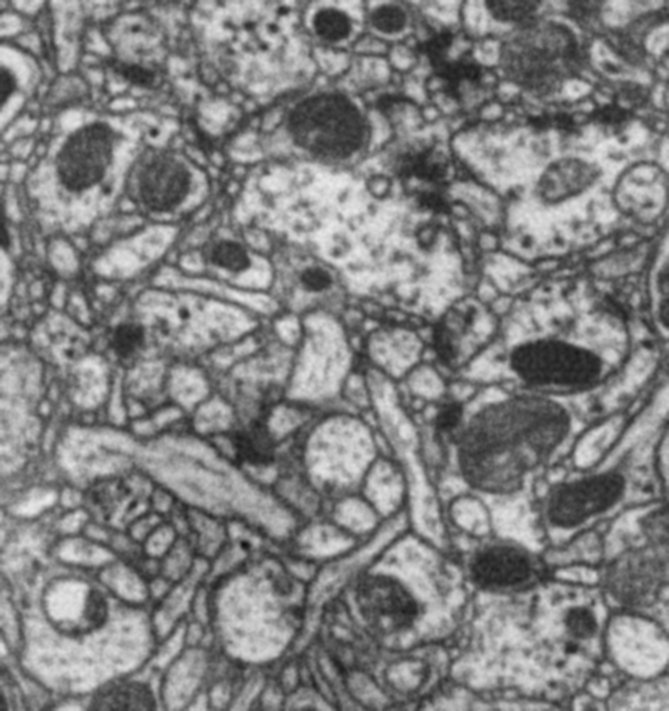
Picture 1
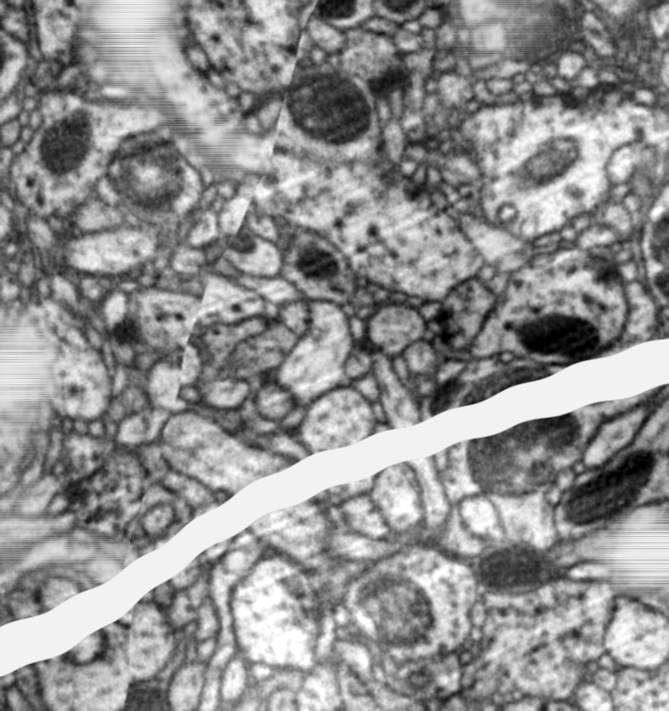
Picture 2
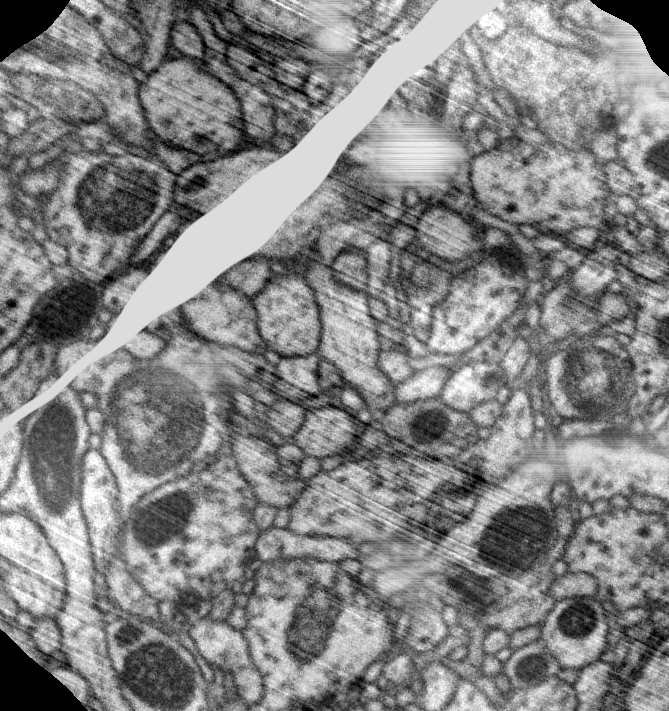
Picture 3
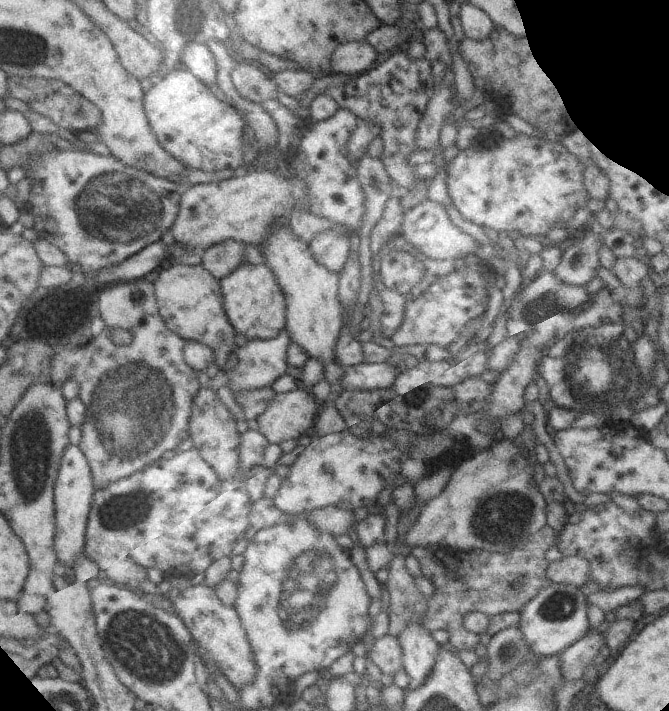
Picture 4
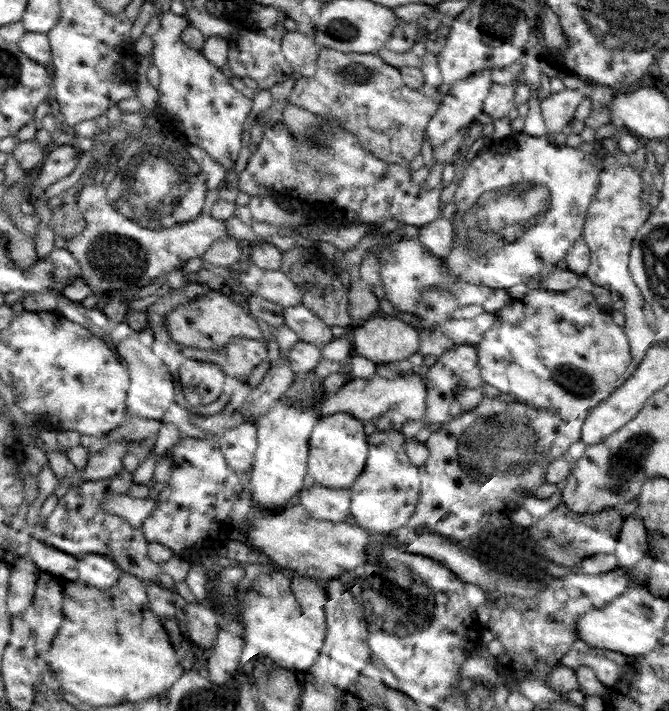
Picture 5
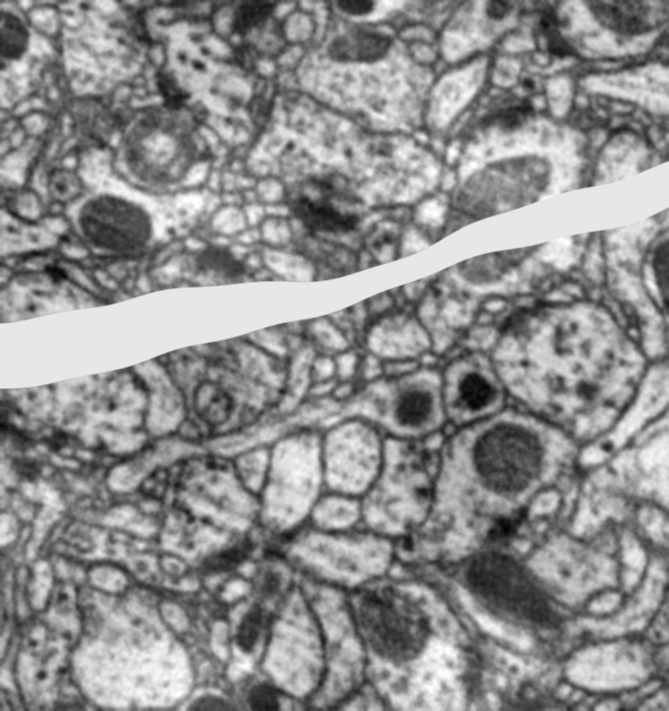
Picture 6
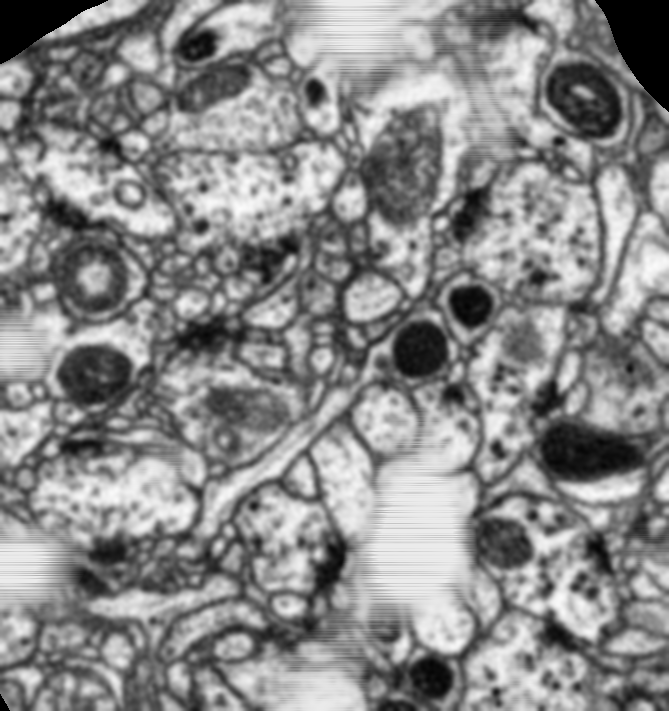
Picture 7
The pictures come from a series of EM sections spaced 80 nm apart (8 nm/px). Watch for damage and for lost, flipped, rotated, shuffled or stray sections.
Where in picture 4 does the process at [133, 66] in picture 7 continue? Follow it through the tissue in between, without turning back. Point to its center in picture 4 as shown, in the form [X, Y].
[576, 659]

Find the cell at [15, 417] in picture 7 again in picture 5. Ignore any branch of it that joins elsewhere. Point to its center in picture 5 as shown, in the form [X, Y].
[61, 270]

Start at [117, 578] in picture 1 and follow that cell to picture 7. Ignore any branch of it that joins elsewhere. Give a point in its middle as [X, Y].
[232, 646]

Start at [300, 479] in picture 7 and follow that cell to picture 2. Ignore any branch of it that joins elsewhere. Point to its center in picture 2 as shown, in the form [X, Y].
[273, 402]

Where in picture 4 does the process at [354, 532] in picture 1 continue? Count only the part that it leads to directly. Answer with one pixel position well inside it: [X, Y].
[220, 259]

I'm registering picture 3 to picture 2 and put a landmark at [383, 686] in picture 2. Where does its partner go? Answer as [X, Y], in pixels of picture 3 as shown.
[75, 133]

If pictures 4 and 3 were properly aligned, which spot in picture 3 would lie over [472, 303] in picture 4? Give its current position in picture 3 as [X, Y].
[498, 305]

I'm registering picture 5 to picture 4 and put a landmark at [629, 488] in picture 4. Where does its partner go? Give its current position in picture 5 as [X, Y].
[204, 75]

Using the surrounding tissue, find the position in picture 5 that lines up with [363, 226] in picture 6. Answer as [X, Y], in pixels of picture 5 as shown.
[357, 247]

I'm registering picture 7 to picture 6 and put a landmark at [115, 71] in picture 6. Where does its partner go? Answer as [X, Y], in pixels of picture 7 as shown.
[16, 232]

